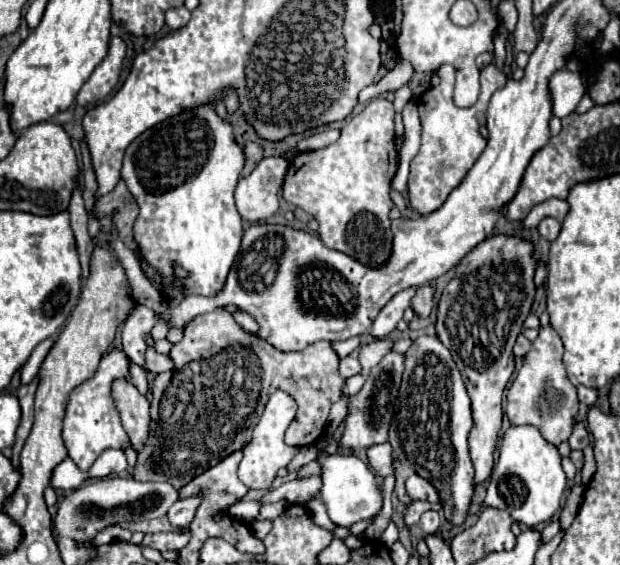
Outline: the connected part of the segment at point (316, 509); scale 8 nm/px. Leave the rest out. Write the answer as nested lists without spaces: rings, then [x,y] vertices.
[[[312,497],[310,503],[306,503],[306,509],[310,511],[312,519],[314,519],[320,527],[334,529],[334,523],[328,519],[328,513],[326,513],[326,507],[324,507],[324,501],[322,501],[320,497]]]

